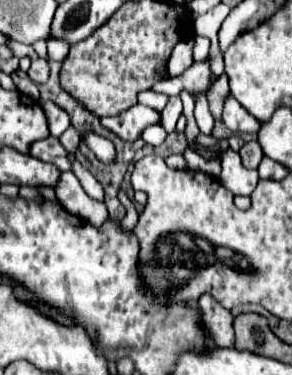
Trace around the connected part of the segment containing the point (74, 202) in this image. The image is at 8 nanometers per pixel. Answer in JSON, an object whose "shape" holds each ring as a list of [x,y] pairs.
{"shape":[[[61,172],[59,176],[59,184],[55,184],[55,194],[57,200],[69,210],[79,214],[81,218],[85,218],[87,222],[101,226],[107,220],[107,208],[103,202],[91,198],[83,186],[79,184],[79,180],[75,178],[73,172]]]}

